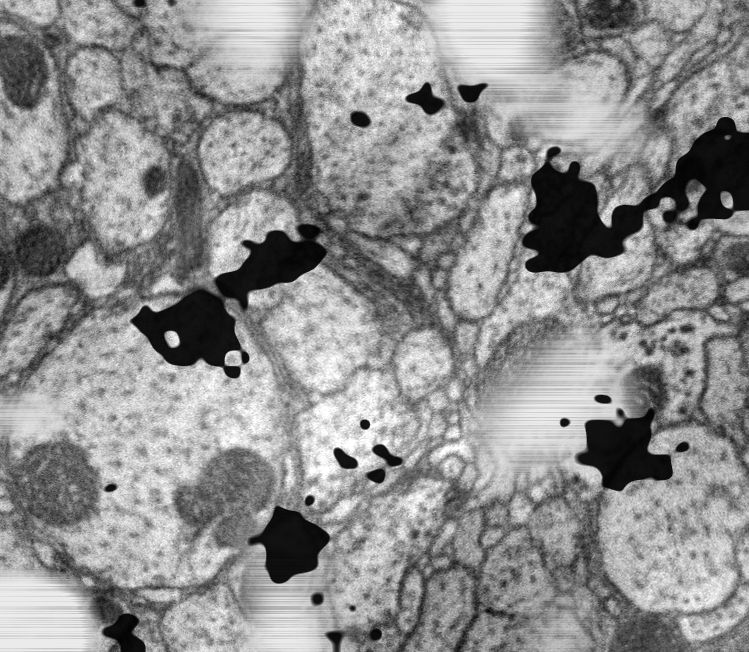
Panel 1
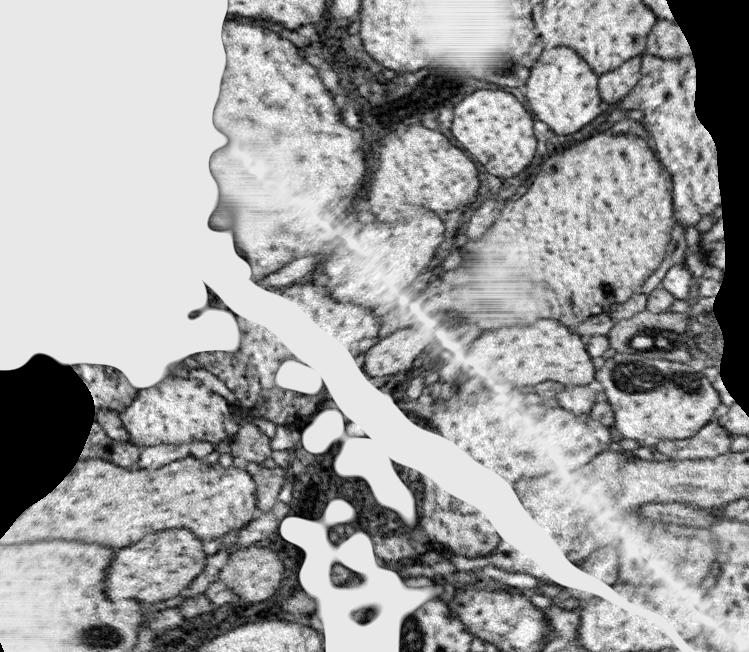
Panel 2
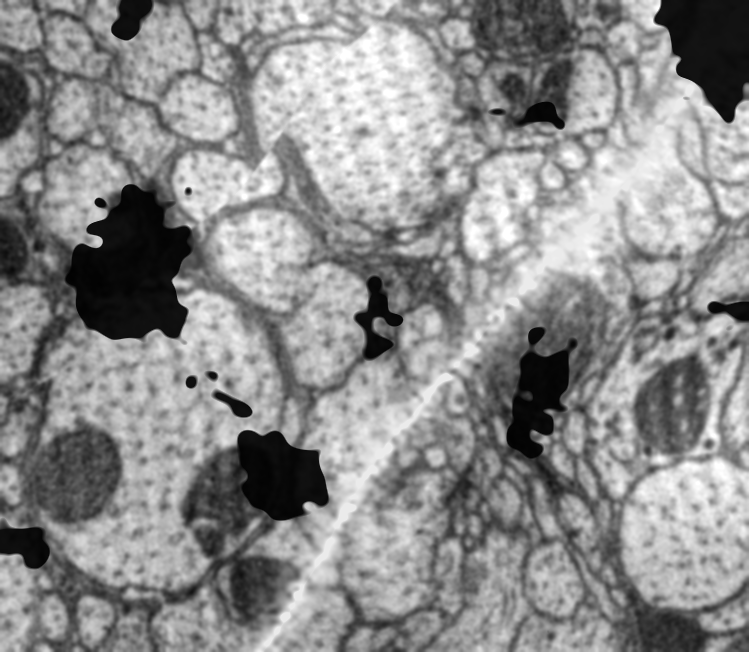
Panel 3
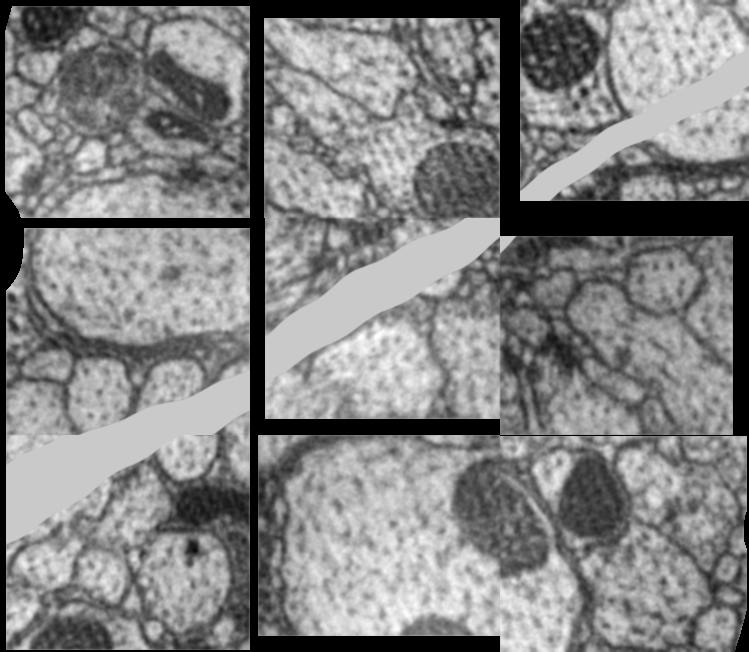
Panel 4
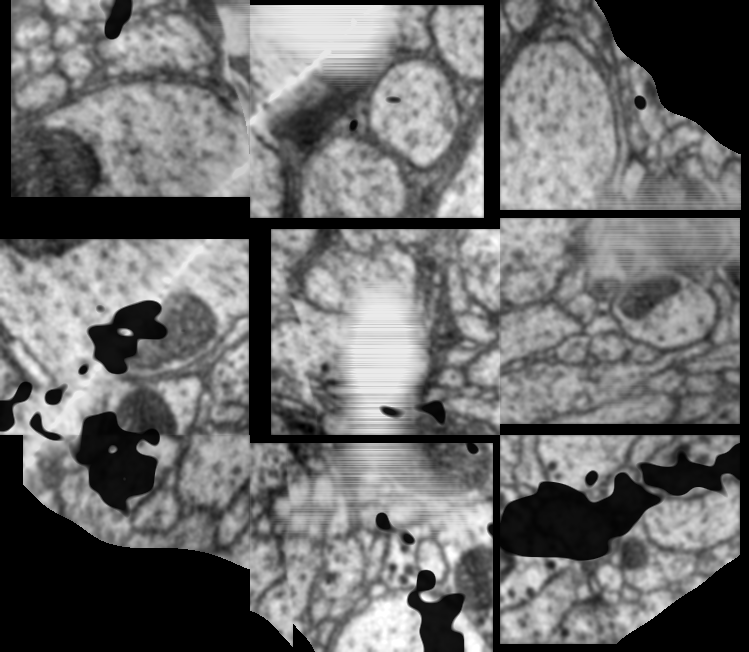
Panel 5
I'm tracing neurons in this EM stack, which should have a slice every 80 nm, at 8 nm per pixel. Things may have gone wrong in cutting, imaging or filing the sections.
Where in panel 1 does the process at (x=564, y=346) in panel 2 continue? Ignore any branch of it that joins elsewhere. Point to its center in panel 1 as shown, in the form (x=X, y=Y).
(x=482, y=267)

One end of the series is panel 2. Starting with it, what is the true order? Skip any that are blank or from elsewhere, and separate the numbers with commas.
2, 4, 3, 5, 1

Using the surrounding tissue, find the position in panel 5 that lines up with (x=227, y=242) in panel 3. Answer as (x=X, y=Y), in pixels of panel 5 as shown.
(x=338, y=155)

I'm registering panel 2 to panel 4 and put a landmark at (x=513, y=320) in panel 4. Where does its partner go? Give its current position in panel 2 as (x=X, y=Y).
(x=275, y=441)

